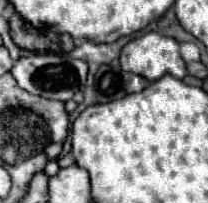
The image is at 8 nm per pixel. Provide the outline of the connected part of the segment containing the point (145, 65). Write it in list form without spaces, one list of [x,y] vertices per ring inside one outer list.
[[[147,32],[121,50],[121,68],[147,80],[159,80],[165,74],[185,78],[187,68],[179,54],[179,42],[159,32]]]

